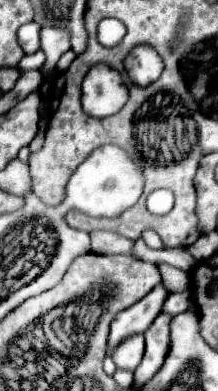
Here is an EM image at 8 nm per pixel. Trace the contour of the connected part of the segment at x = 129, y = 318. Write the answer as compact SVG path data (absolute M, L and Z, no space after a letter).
M157 285L151 293L147 293L141 301L137 301L135 305L131 305L129 309L123 309L115 315L113 323L111 323L111 333L109 333L109 351L117 347L117 343L125 341L131 335L139 335L145 333L153 319L159 315L161 311L161 303L165 301L167 291L163 289L163 285Z

